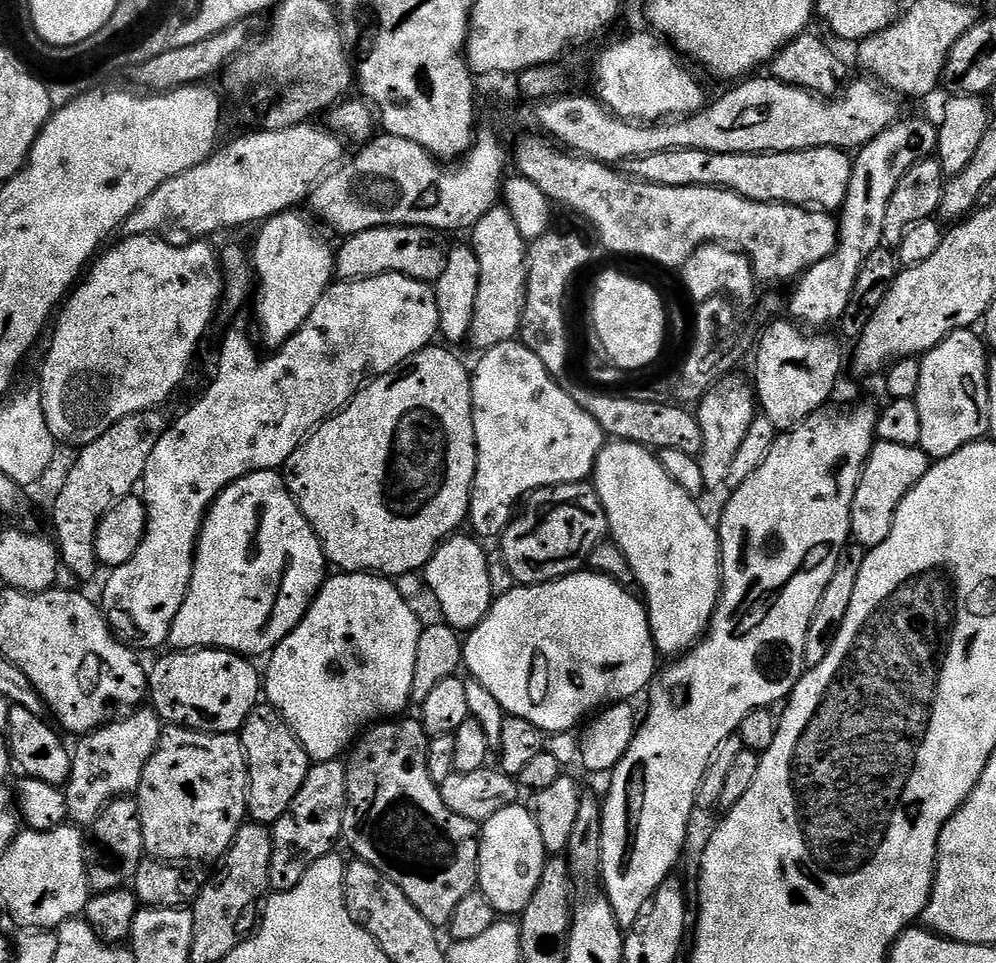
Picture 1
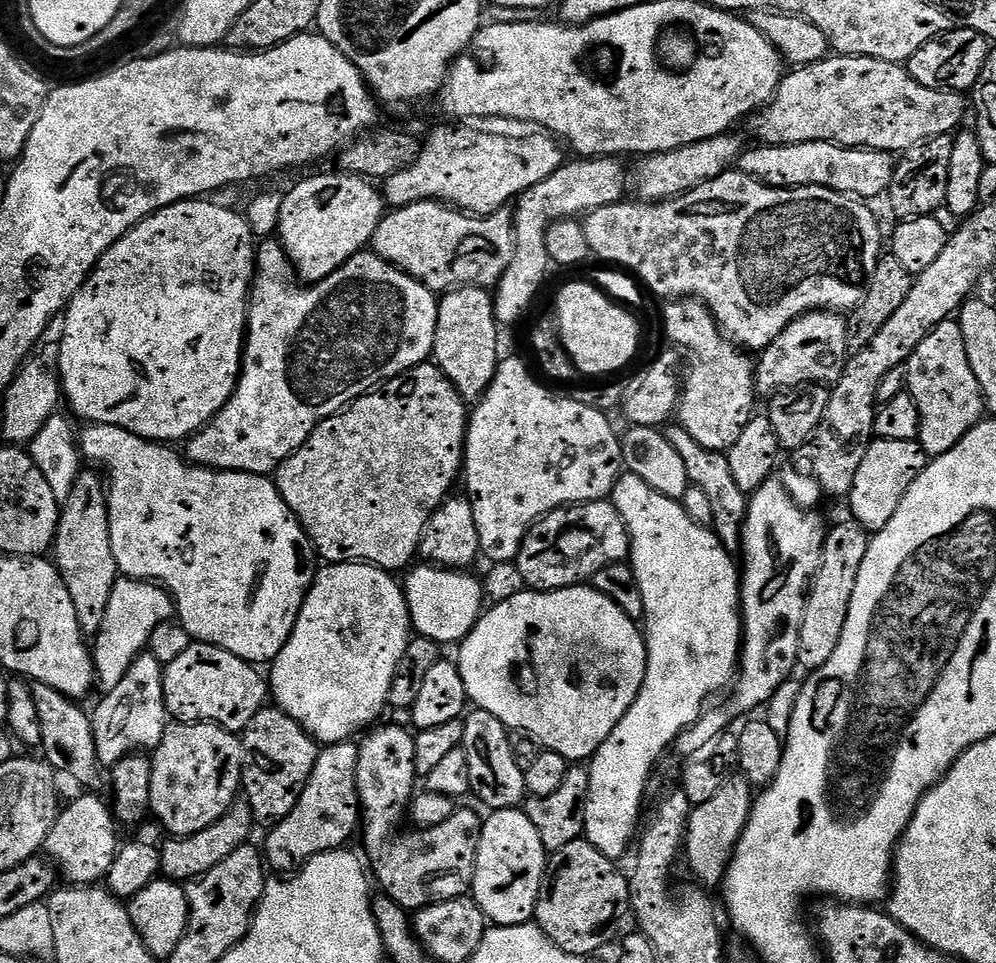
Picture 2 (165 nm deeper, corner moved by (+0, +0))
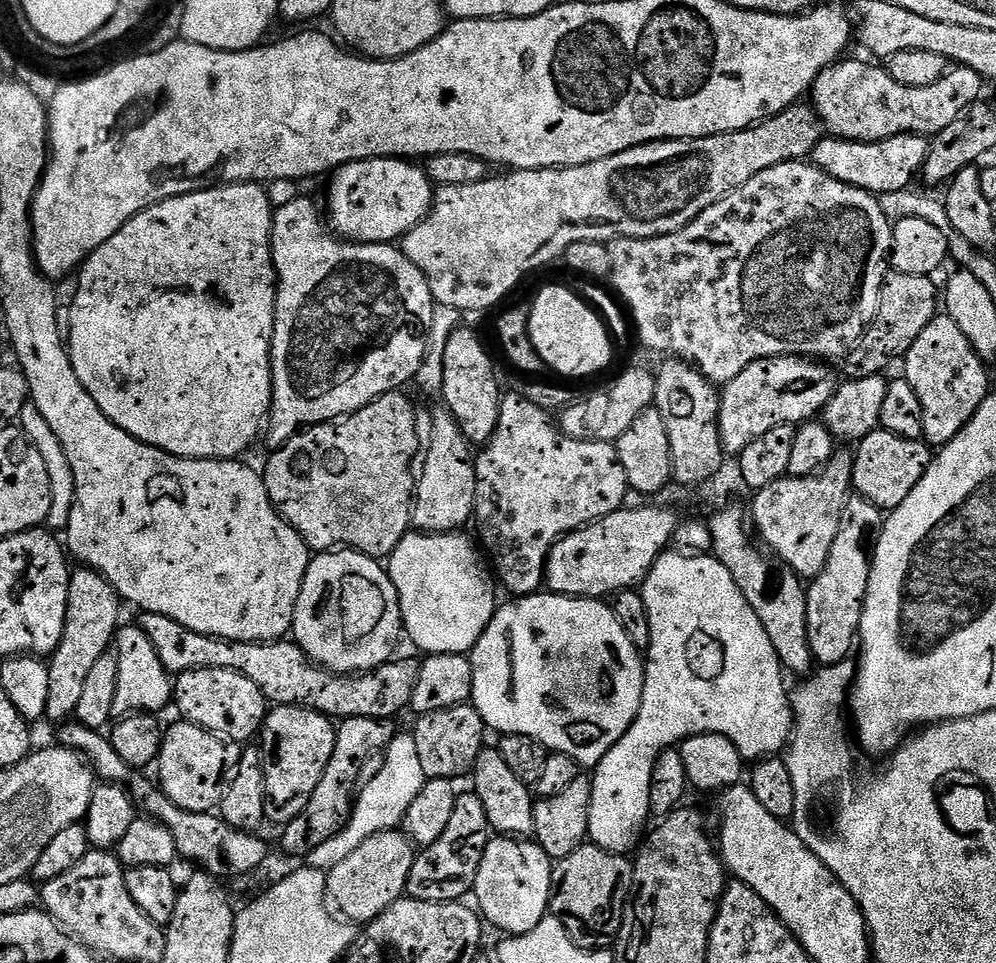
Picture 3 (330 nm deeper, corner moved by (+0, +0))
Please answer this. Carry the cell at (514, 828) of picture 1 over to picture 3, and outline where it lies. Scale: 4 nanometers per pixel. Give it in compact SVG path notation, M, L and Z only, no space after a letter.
M524 838L489 839L486 850L482 854L482 866L478 866L474 889L474 897L476 896L477 900L475 903L478 905L481 917L489 925L492 923L494 927L501 928L508 936L521 936L534 930L534 926L538 926L538 922L542 922L550 912L548 903L552 897L553 867L553 860L535 842L529 842Z

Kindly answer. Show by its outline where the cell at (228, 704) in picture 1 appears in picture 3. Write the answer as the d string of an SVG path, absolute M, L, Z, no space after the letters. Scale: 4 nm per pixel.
M199 668L189 672L179 673L174 680L174 708L181 712L183 719L190 724L197 724L199 728L206 729L207 732L214 732L221 738L227 738L232 742L248 742L257 735L264 726L266 715L266 701L262 690L250 682L242 674L234 670L222 670L221 668Z

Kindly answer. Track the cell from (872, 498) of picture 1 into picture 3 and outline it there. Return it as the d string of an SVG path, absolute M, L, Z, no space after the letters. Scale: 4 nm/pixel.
M875 430L855 445L852 458L852 487L855 495L869 500L885 513L893 512L906 498L910 490L918 486L920 479L932 464L933 449L924 440L898 438L883 430Z

